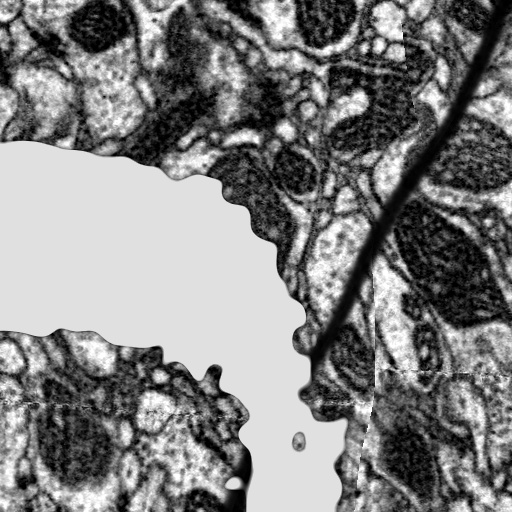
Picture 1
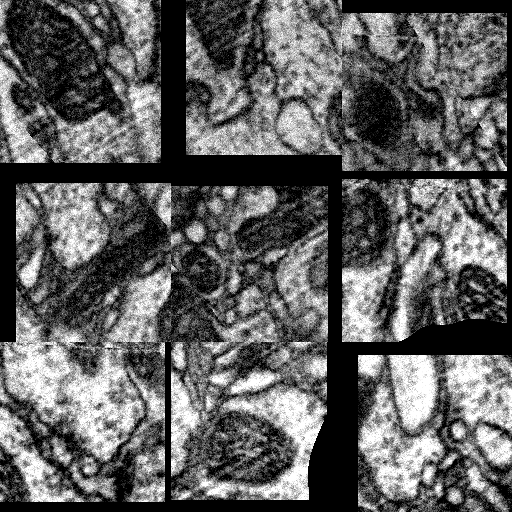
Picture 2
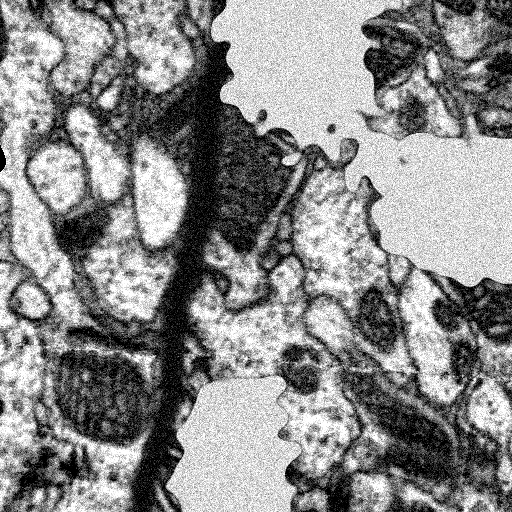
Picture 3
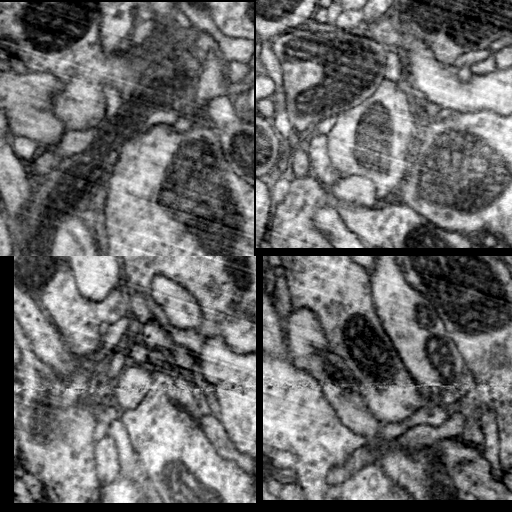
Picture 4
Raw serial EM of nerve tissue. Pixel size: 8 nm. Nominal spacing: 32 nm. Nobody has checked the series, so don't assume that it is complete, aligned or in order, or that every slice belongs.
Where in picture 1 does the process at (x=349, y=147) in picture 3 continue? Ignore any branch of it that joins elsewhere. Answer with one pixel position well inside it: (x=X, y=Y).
(x=347, y=200)

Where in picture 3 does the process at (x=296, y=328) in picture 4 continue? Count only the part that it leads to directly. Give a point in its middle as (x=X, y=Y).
(x=325, y=319)

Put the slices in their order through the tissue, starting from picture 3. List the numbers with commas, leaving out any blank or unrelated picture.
3, 2, 1, 4

